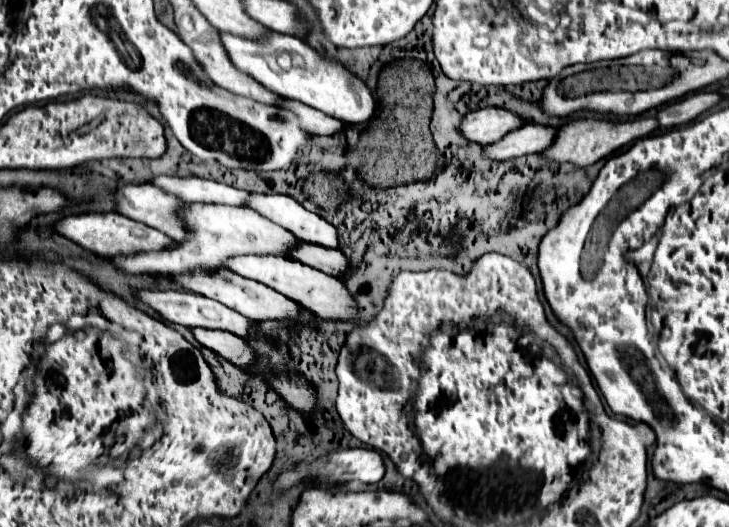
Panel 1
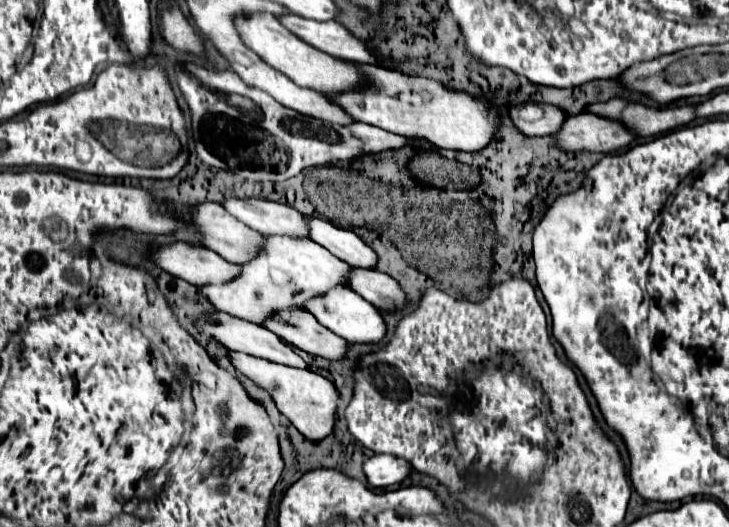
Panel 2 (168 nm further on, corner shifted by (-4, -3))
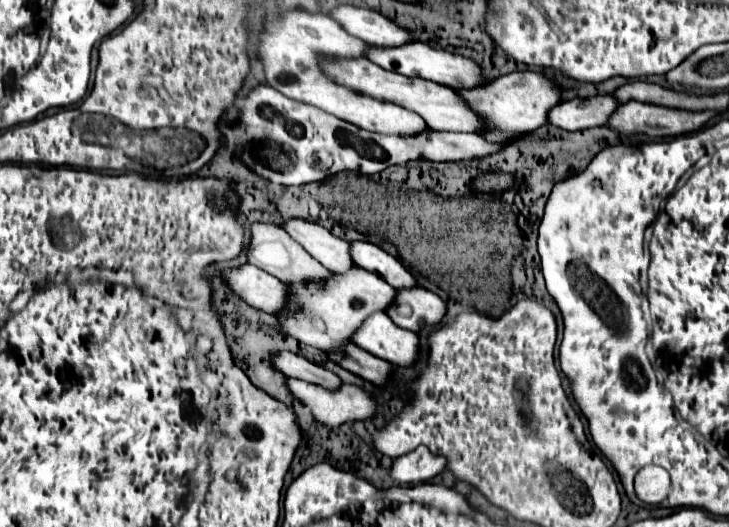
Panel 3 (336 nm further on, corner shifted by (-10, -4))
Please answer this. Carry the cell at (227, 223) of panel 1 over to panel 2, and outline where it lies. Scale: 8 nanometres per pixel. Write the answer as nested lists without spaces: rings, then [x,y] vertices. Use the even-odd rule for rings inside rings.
[[[263,235],[263,245],[255,253],[253,261],[241,265],[241,273],[227,281],[225,285],[197,285],[209,303],[227,311],[235,317],[247,319],[251,323],[261,325],[263,319],[279,313],[285,307],[299,307],[309,297],[321,295],[335,285],[345,285],[345,277],[349,273],[349,265],[335,255],[331,255],[325,247],[313,243],[307,237],[269,237]]]

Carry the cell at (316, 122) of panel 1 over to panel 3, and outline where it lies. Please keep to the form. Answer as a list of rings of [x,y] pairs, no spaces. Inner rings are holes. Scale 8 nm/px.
[[[429,132],[431,138],[425,144],[427,160],[441,160],[441,162],[459,162],[459,160],[473,160],[497,154],[503,150],[505,144],[495,144],[483,140],[479,134],[453,134],[453,132]]]

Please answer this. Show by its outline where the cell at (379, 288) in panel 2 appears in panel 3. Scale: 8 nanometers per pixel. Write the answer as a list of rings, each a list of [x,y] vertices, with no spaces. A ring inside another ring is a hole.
[[[411,288],[411,290],[399,290],[397,300],[407,304],[411,308],[409,316],[397,314],[397,310],[387,310],[391,320],[411,332],[421,332],[425,326],[435,326],[443,320],[447,314],[447,304],[433,292],[425,288]]]

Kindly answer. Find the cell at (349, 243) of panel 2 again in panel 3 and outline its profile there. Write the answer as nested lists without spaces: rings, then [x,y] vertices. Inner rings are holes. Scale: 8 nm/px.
[[[351,242],[351,256],[355,264],[361,268],[379,274],[385,282],[389,282],[393,288],[403,290],[403,286],[417,286],[415,276],[391,254],[387,254],[383,248],[369,244],[369,242]]]

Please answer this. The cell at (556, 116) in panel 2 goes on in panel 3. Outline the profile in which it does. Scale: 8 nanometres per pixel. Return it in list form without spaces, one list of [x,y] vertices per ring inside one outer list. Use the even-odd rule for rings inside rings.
[[[613,94],[593,96],[593,98],[573,98],[561,102],[549,112],[549,124],[575,132],[593,126],[605,126],[611,114],[619,108]]]

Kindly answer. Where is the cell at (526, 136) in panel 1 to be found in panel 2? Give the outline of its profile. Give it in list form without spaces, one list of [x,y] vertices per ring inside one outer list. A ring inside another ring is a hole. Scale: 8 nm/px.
[[[591,113],[567,117],[563,127],[551,137],[559,149],[591,153],[613,153],[633,141],[629,131],[621,123],[595,117]]]

